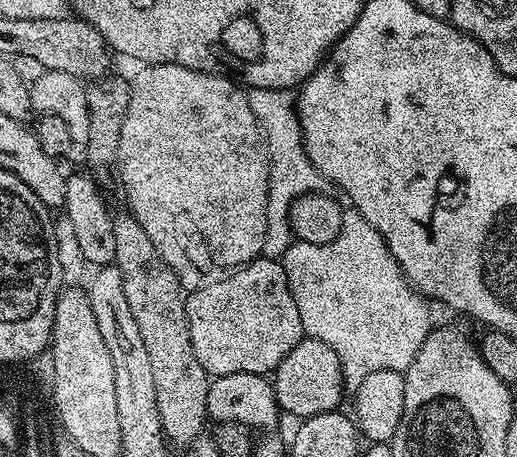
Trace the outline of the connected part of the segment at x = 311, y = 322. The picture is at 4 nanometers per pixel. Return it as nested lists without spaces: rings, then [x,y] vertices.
[[[354,208],[345,209],[342,228],[338,236],[330,240],[330,244],[293,241],[284,247],[282,265],[288,287],[294,296],[294,304],[298,304],[298,317],[302,319],[305,335],[314,340],[322,340],[322,344],[327,344],[334,356],[338,356],[338,364],[344,373],[344,384],[349,391],[357,390],[366,376],[370,376],[370,372],[403,372],[410,368],[410,364],[414,364],[418,348],[422,348],[426,336],[434,329],[432,314],[428,311],[430,302],[404,277],[390,248],[386,248],[386,240],[378,228],[366,220],[366,216]]]

